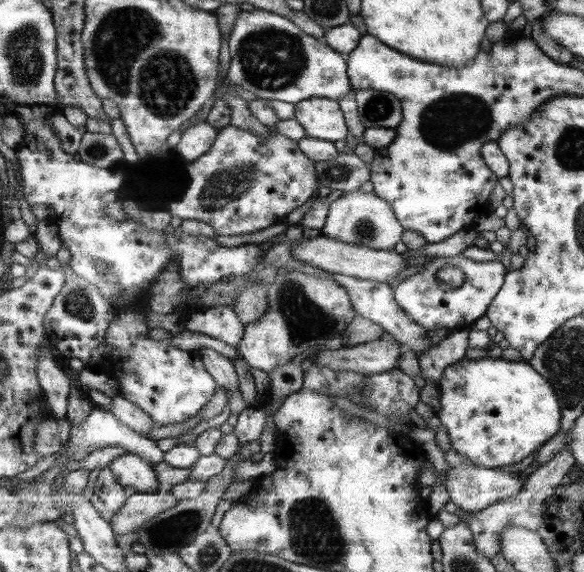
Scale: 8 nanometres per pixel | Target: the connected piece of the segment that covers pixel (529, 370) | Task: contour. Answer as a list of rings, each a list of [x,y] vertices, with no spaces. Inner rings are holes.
[[[496,357],[468,359],[449,364],[439,380],[440,411],[436,414],[447,429],[452,448],[480,467],[500,468],[517,464],[560,431],[562,403],[553,383],[529,362]]]

